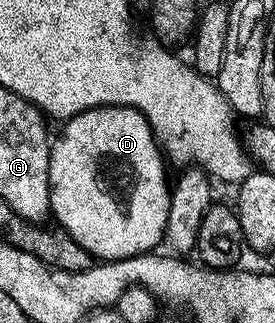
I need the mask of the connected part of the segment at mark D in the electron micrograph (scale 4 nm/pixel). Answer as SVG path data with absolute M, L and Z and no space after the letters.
M89 106L81 114L73 114L67 119L64 131L60 135L55 135L54 141L50 146L50 168L48 169L48 187L50 188L50 204L52 205L50 214L58 223L60 229L65 230L86 252L90 252L93 259L105 262L117 262L130 256L146 254L157 249L159 242L165 241L164 229L166 220L170 212L170 200L172 192L170 189L170 178L164 171L165 155L162 153L161 143L158 141L157 131L148 122L148 116L141 110L135 110L133 106Z

